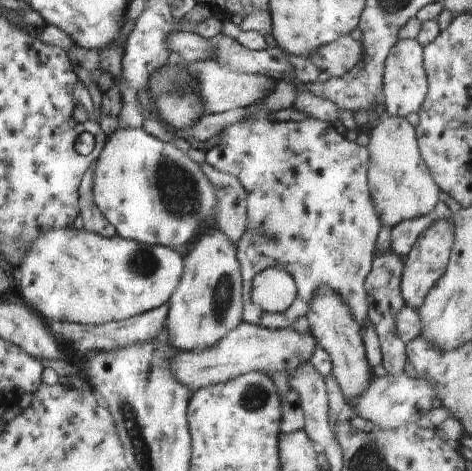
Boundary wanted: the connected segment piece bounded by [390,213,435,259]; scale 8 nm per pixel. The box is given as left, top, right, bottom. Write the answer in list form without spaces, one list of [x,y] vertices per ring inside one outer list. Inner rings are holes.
[[[434,213],[412,220],[405,220],[390,229],[391,250],[406,258],[417,238],[435,221]]]

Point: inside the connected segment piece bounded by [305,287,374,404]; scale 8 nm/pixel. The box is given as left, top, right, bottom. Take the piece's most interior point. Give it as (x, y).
(332, 324)

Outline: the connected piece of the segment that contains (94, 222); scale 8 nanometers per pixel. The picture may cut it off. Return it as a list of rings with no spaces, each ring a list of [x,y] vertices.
[[[95,164],[90,165],[82,175],[79,184],[79,214],[83,218],[83,228],[90,232],[111,237],[117,234],[117,230],[111,225],[100,209],[96,206],[93,193],[93,178]]]

